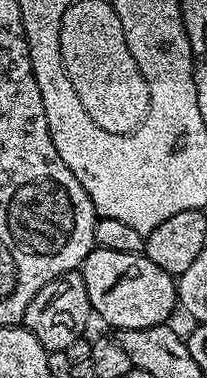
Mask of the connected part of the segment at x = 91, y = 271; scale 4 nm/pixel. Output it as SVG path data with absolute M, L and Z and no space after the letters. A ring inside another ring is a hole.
M95 246L84 259L82 274L95 318L116 327L117 332L167 324L172 310L177 310L177 280L142 253L114 253L114 249Z

